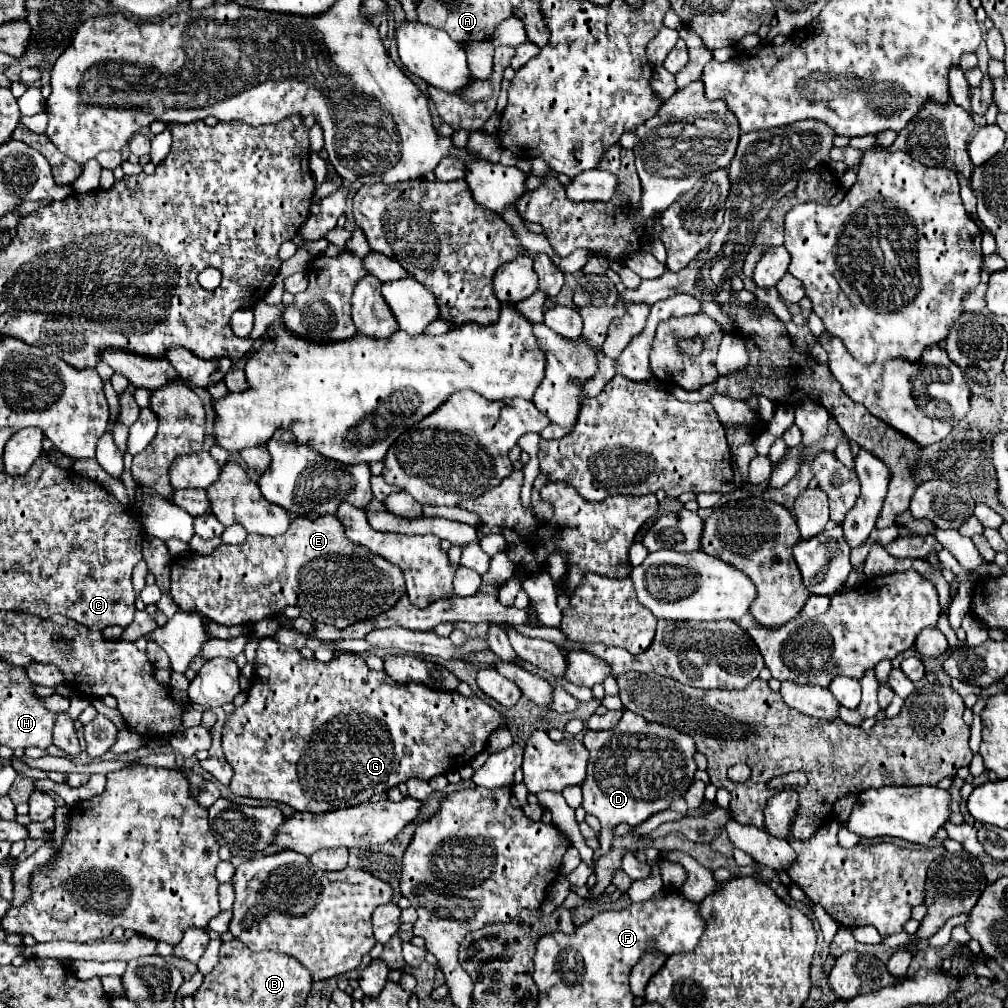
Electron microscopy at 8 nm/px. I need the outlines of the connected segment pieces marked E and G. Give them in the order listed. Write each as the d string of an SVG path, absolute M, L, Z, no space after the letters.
M327 514L315 520L307 520L303 516L293 518L289 530L281 536L249 534L243 544L221 544L209 556L185 554L181 558L173 558L169 592L181 610L195 610L223 626L255 624L263 618L281 614L285 606L305 606L311 598L311 616L315 622L347 628L359 620L367 620L393 608L405 594L405 580L397 566L381 556L371 554L371 550L363 546L351 544L343 532L343 524L339 524L339 518Z
M259 640L257 648L257 658L255 658L255 674L253 682L247 694L247 702L233 712L227 714L225 726L223 726L223 752L225 760L233 768L233 794L237 796L249 796L249 798L267 798L275 802L283 802L293 806L297 812L317 812L323 814L327 810L337 810L345 806L357 806L363 804L371 798L373 792L393 788L401 782L407 782L409 778L419 778L419 780L431 780L433 776L447 774L451 770L461 768L463 764L471 762L479 752L487 748L487 740L491 732L495 732L499 726L503 726L507 718L483 702L477 696L463 696L459 692L435 692L433 688L423 688L423 684L395 684L387 678L385 672L373 672L365 666L363 658L357 654L339 654L331 662L317 662L317 660L307 660L299 654L297 648L287 648L275 640Z

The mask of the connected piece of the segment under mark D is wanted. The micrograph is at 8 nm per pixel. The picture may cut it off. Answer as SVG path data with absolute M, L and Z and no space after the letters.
M631 710L623 712L623 718L613 730L587 730L583 744L591 754L587 764L583 808L587 814L593 814L595 818L599 818L601 822L599 840L603 842L607 842L607 838L613 840L613 830L621 822L627 822L629 826L637 826L645 822L651 814L669 808L671 800L677 796L683 796L683 792L689 788L689 784L693 782L693 774L697 770L693 762L695 742L691 736L669 726L647 722L643 716L637 716Z

